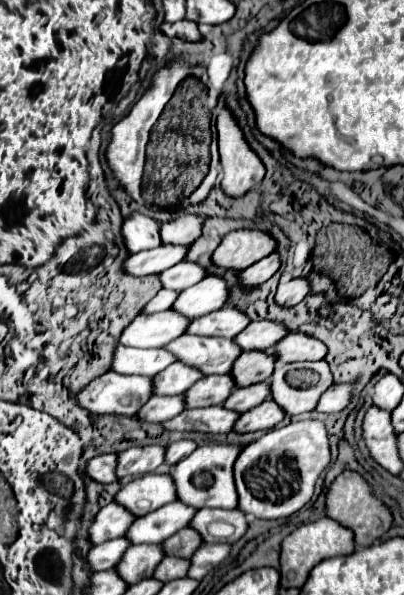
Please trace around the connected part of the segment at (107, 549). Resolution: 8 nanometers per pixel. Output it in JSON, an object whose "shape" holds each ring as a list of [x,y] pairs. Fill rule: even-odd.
{"shape":[[[115,538],[95,546],[87,556],[91,570],[109,570],[109,566],[117,566],[131,546],[133,544],[127,538]]]}

